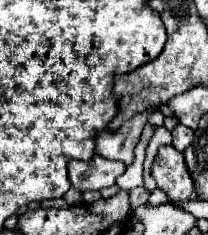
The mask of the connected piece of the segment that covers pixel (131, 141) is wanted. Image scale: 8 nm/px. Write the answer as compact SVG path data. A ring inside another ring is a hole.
M146 111L144 115L136 115L128 119L128 123L124 123L116 133L102 131L102 135L96 137L96 153L106 159L114 159L114 161L122 161L124 165L130 165L134 161L134 147L138 145L142 129L150 115L152 111L150 113Z

